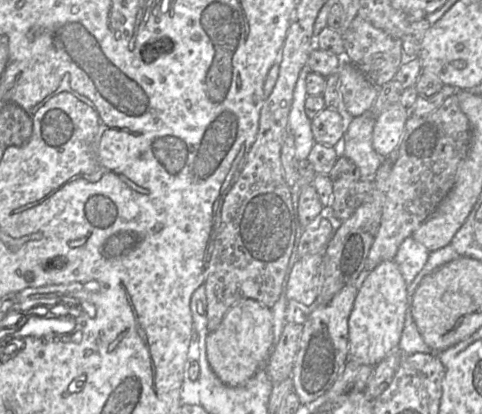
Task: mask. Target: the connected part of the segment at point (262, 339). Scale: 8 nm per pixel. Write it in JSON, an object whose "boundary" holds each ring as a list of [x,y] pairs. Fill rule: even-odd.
{"boundary":[[[252,299],[235,303],[223,316],[219,326],[205,339],[206,358],[212,372],[224,384],[238,387],[266,364],[273,341],[271,309]]]}

